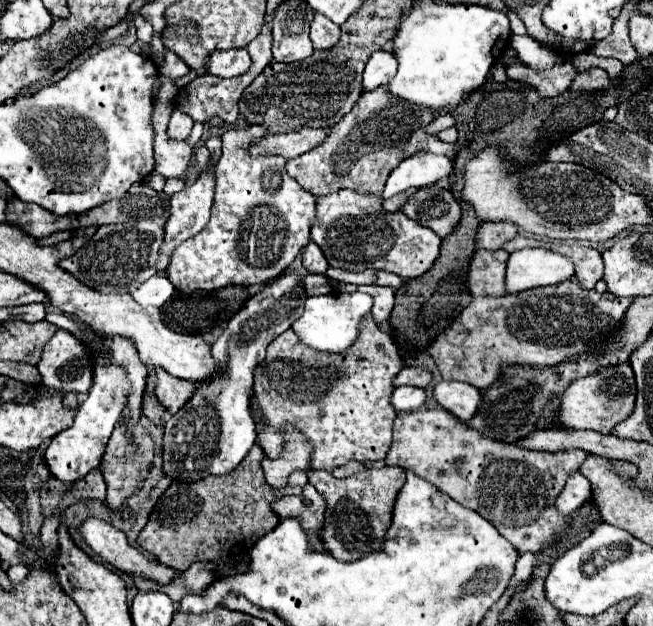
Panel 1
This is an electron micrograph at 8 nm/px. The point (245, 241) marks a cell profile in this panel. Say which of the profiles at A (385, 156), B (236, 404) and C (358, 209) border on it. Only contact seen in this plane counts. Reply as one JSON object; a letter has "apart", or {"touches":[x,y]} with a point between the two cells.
{"A":{"touches":[298,183]},"B":{"touches":[275,277]},"C":{"touches":[314,219]}}

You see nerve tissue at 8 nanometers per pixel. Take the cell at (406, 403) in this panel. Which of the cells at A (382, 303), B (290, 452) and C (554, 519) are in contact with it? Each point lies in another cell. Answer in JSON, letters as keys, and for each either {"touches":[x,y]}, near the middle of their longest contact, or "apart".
{"A":"apart","B":"apart","C":{"touches":[409,411]}}

